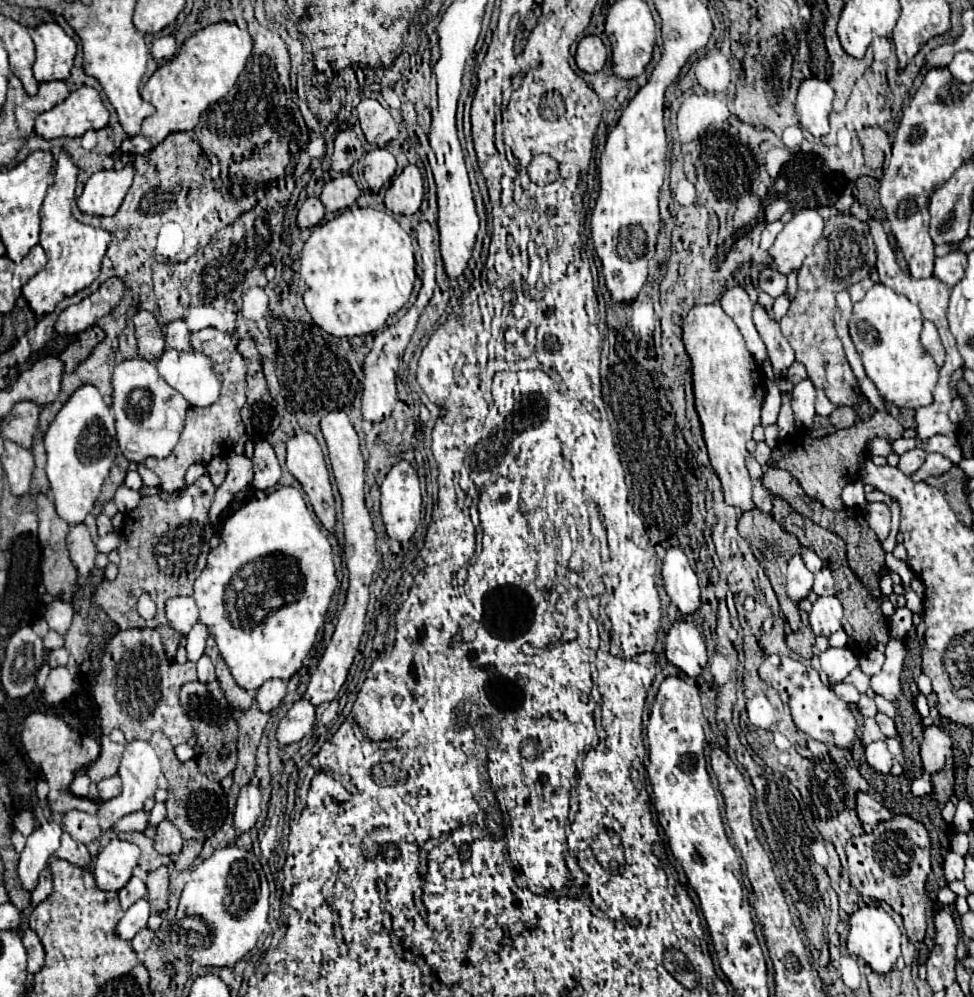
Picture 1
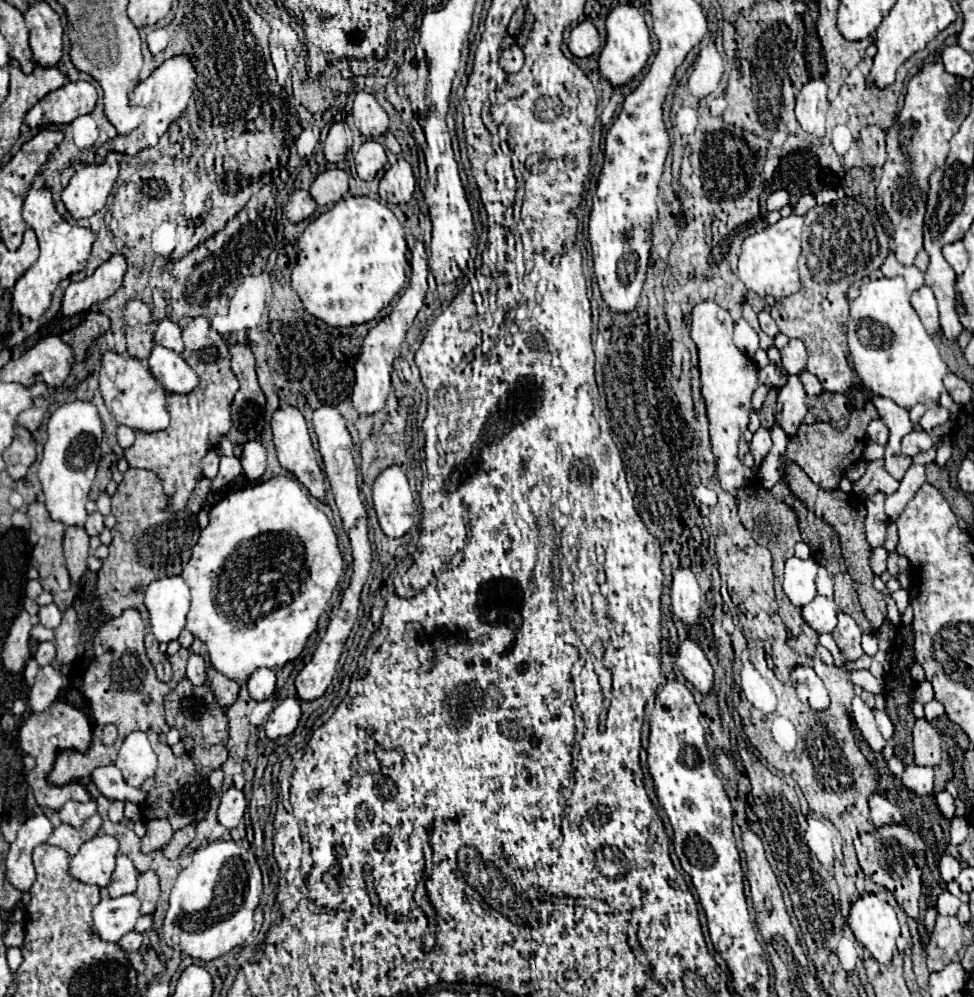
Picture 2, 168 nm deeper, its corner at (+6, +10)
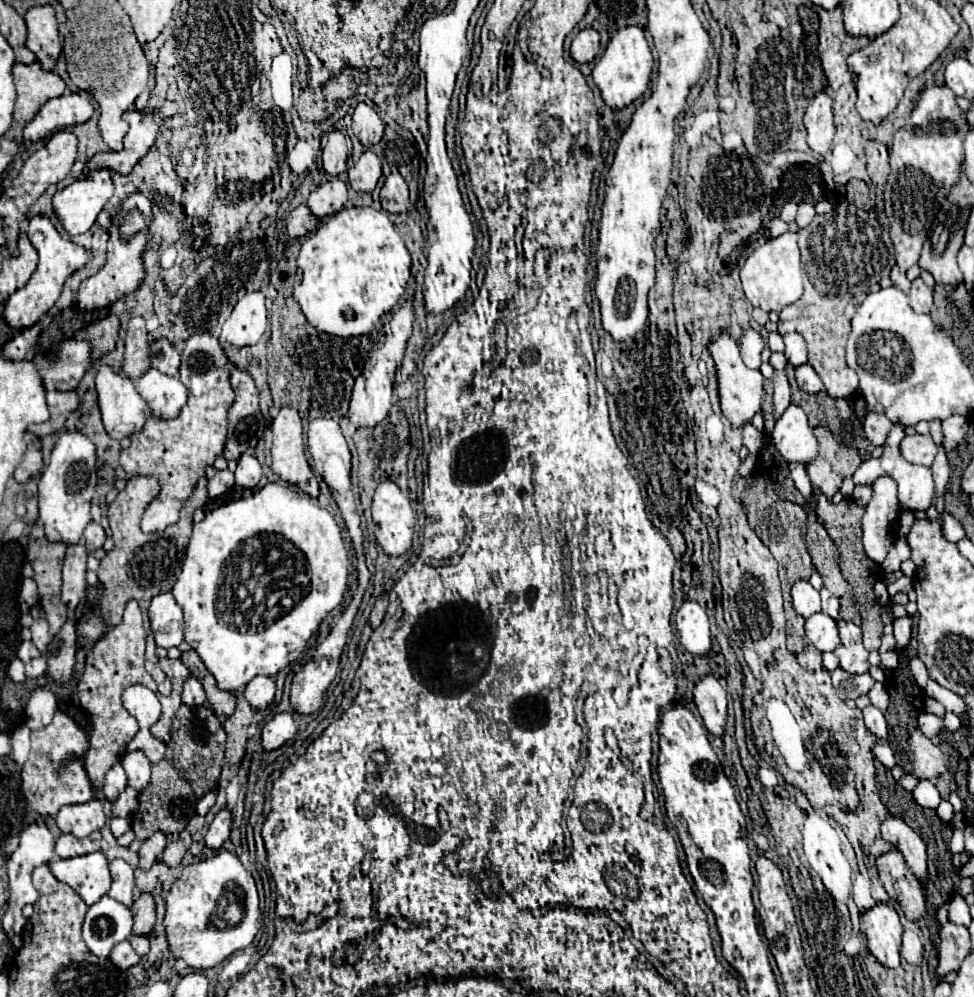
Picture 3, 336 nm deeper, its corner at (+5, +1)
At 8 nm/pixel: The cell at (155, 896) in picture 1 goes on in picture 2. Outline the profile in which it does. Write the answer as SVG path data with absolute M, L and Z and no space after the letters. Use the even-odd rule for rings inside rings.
M146 871L138 877L138 889L134 893L142 907L140 913L154 913L156 909L156 901L160 897L160 887L158 887L158 877L154 875L154 871Z

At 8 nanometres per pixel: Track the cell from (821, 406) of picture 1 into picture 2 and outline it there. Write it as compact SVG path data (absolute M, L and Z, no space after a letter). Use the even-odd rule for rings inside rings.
M806 369L798 377L800 377L800 381L802 381L802 385L804 385L804 389L806 389L808 395L820 395L824 391L822 385L820 385L820 381L818 381L818 377L812 375L812 373L808 373Z

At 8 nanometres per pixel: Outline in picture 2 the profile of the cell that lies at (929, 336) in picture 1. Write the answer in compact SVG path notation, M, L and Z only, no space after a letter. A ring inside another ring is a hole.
M922 285L920 289L912 291L910 303L916 309L916 313L920 315L928 333L930 335L936 333L940 329L940 321L938 321L938 305L936 305L936 297L934 297L932 289L928 285Z

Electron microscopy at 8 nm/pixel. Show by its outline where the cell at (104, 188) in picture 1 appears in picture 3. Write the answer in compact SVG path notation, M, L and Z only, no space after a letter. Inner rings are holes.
M107 168L95 170L93 176L75 180L71 186L53 196L53 208L69 234L87 232L107 200L113 196L113 180Z

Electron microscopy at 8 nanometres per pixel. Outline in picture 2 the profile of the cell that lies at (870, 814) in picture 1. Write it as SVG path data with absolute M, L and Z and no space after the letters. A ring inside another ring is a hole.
M874 793L870 797L870 819L876 827L884 827L884 825L902 825L904 819L900 815L900 809L896 805L892 805L888 799L884 799L882 795Z

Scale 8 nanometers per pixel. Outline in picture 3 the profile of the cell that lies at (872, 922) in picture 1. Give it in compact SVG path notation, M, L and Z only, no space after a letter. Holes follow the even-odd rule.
M877 904L863 914L863 930L867 936L869 952L887 968L899 966L901 948L901 922L895 908Z

